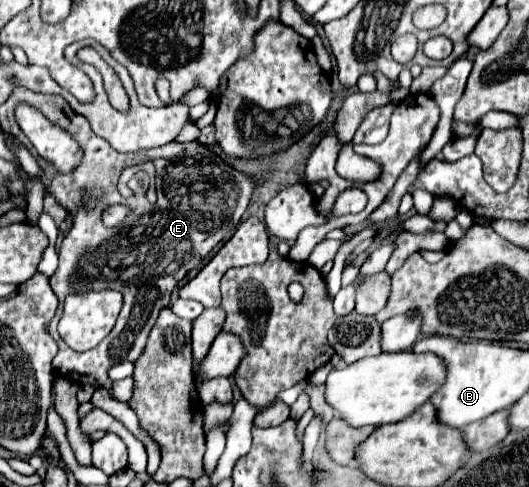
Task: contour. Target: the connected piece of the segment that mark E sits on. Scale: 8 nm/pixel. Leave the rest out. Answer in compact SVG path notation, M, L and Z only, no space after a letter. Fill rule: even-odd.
M189 141L189 143L171 143L171 145L167 145L167 147L159 147L159 149L149 149L149 151L141 151L141 153L137 153L139 157L141 157L141 161L153 161L153 165L155 165L155 185L157 185L157 203L155 205L149 205L149 203L143 203L143 201L129 201L129 207L131 207L131 213L129 213L129 217L125 217L125 221L123 221L123 225L121 227L113 227L113 229L109 229L109 227L105 227L103 225L103 221L101 221L101 215L103 215L103 211L105 211L105 207L109 207L109 205L113 205L113 203L119 203L119 199L115 199L115 197L111 197L111 195L107 195L107 191L105 191L105 195L103 197L95 197L95 207L89 207L89 205L85 205L85 201L79 197L79 181L119 181L119 175L121 175L121 171L125 169L125 165L131 165L131 155L121 155L121 153L113 153L113 157L109 159L109 161L97 161L97 151L91 151L87 157L85 157L85 163L81 165L81 169L77 169L77 171L73 171L71 175L59 175L47 161L43 161L39 167L41 167L41 175L39 175L39 183L43 185L43 189L45 189L45 193L51 193L55 199L57 199L57 203L61 205L61 207L65 207L67 211L69 211L69 215L73 215L73 227L71 227L71 231L69 231L69 237L65 237L63 241L61 241L61 247L59 247L59 267L57 267L57 271L51 275L51 287L53 287L53 291L55 291L55 295L59 297L59 301L63 301L69 293L81 293L81 291L89 291L89 287L91 287L91 291L97 291L97 289L115 289L115 291L119 291L121 295L123 295L123 299L125 299L125 303L123 303L123 311L121 311L121 315L119 315L119 319L117 319L117 323L115 323L115 329L99 343L99 347L95 347L95 349L89 349L87 353L77 353L77 351L73 351L61 337L59 337L59 333L57 333L57 321L59 321L59 317L61 317L61 313L57 313L57 317L51 321L51 325L49 325L49 331L51 331L51 335L53 335L53 339L59 343L59 353L57 353L57 357L53 359L53 371L57 373L57 375L61 375L61 377L69 377L73 383L91 383L91 385L97 385L97 387L105 387L105 389L109 389L111 391L111 381L109 381L109 377L107 377L107 369L111 367L111 365L115 365L115 363L121 363L121 361L135 361L137 357L139 357L139 351L145 347L145 341L147 341L147 337L149 337L149 329L153 327L153 323L155 323L155 319L157 319L157 313L165 307L165 305L169 305L169 297L171 297L171 291L177 287L177 283L191 271L191 269L195 269L201 261L203 261L203 257L207 257L207 253L217 245L217 243L221 243L223 239L225 239L225 235L231 235L233 231L235 231L235 227L239 225L239 221L241 221L241 217L243 217L243 213L247 211L247 205L249 205L249 201L251 201L251 195L253 195L253 191L255 191L255 187L257 187L257 181L253 181L249 175L245 175L245 173L241 173L241 171L235 171L231 165L223 165L223 159L219 157L219 155L215 155L213 151L209 151L207 147L203 147L199 141ZM109 241L117 241L117 247L105 247L105 243L109 243Z

